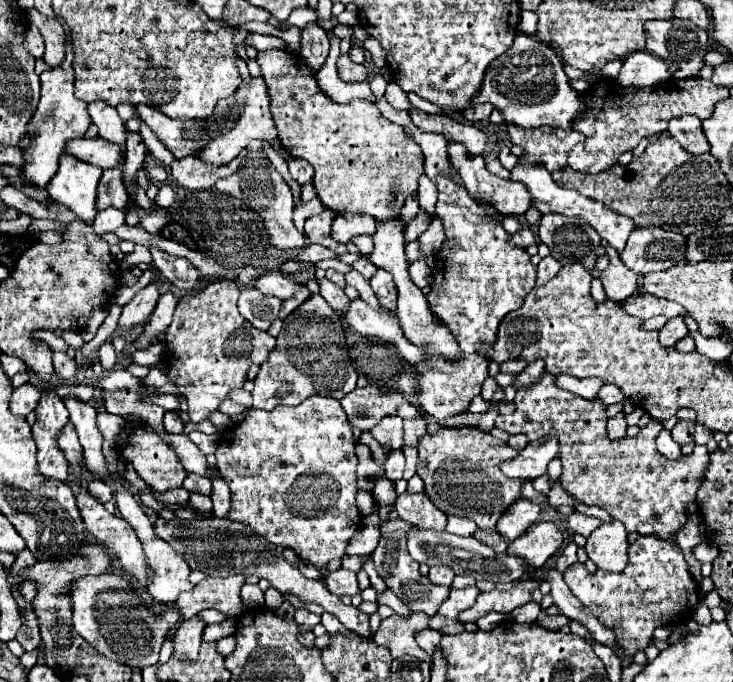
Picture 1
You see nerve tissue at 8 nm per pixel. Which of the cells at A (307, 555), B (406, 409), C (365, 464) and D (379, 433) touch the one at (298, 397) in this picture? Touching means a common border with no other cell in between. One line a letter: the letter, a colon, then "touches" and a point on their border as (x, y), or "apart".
A: touches (295, 405)
B: touches (347, 393)
C: apart
D: apart

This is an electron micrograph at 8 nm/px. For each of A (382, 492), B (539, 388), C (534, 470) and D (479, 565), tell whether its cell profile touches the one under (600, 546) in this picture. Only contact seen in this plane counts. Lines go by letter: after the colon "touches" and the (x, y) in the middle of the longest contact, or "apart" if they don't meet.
A: apart
B: touches (622, 524)
C: apart
D: apart

